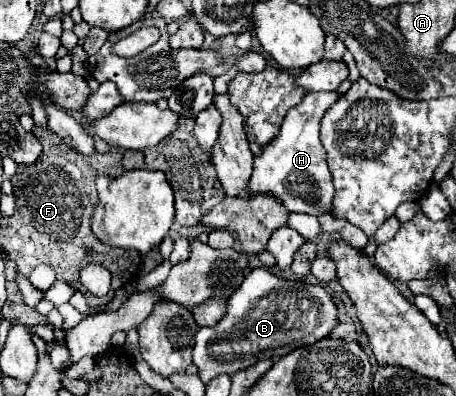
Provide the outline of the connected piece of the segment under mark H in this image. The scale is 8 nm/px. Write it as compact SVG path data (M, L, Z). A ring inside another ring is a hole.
M340 91L308 93L296 107L292 107L282 121L280 133L268 145L262 147L260 155L254 155L254 169L248 181L250 195L270 195L288 209L288 213L324 215L332 213L334 185L326 165L326 151L318 139L320 121L324 113L340 99Z

